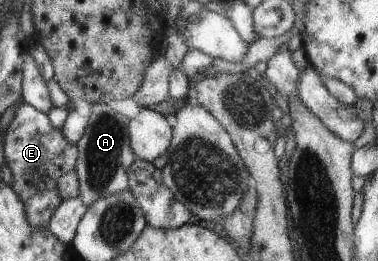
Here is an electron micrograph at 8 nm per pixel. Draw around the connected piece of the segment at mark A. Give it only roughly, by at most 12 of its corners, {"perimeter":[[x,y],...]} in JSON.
{"perimeter":[[88,107],[76,143],[86,207],[128,187],[136,158],[127,116]]}

